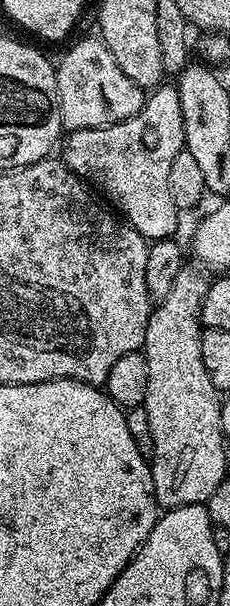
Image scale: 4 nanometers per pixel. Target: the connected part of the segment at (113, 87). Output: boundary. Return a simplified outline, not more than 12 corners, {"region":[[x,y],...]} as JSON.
{"region":[[101,38],[57,60],[67,132],[124,122],[143,88]]}

